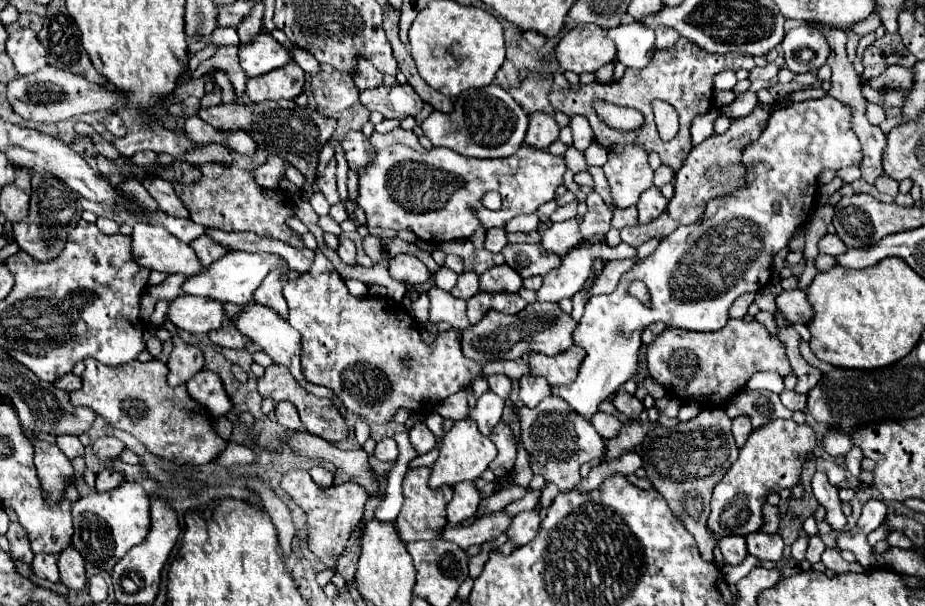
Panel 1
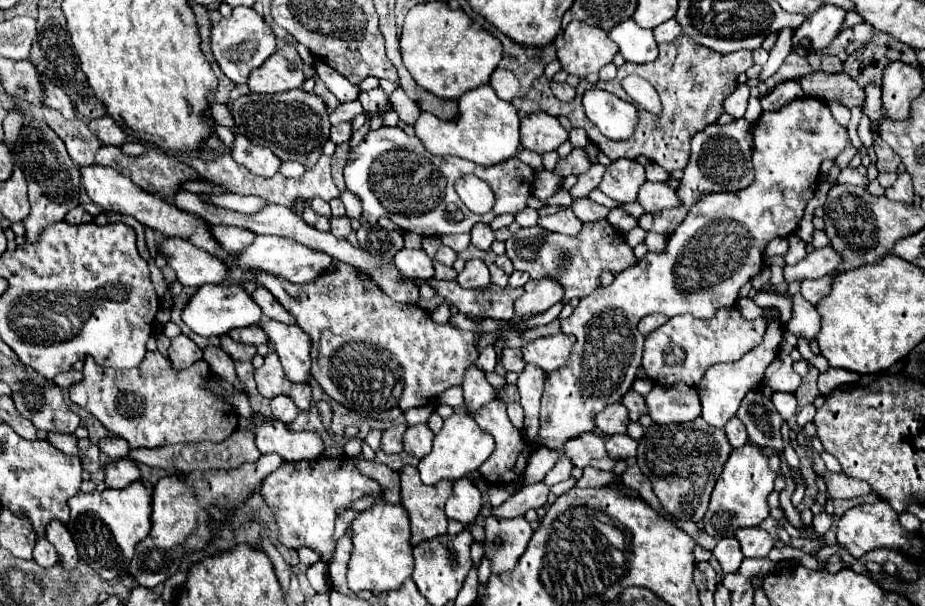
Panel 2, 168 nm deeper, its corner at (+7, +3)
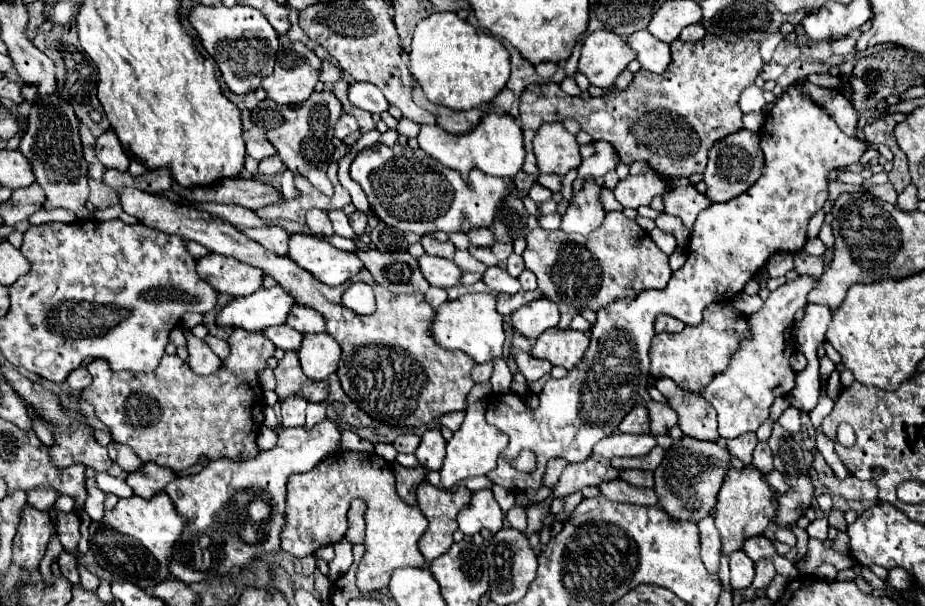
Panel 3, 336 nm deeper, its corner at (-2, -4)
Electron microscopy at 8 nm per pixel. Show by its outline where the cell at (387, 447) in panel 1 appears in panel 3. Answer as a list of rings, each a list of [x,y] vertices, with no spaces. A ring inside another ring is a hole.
[[[401,434],[401,436],[397,436],[397,438],[395,438],[393,446],[395,446],[395,450],[397,450],[397,452],[413,454],[413,452],[417,450],[419,442],[421,442],[421,438],[419,438],[417,434]]]

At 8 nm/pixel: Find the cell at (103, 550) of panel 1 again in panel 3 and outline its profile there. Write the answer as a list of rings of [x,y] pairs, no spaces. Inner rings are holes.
[[[159,492],[151,500],[133,496],[119,500],[113,510],[105,512],[103,520],[91,522],[89,544],[95,552],[97,562],[107,572],[121,580],[131,580],[141,588],[151,588],[169,578],[169,560],[173,554],[173,546],[183,534],[185,526],[187,520],[179,516],[165,492]]]

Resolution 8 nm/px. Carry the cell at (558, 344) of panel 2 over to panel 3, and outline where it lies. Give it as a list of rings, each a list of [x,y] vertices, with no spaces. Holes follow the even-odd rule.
[[[549,328],[537,338],[531,356],[545,358],[553,366],[563,366],[567,370],[573,370],[575,364],[583,358],[587,348],[589,348],[589,336],[585,332]]]

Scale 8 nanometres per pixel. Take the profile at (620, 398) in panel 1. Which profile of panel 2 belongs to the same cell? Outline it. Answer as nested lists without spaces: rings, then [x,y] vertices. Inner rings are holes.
[[[628,391],[628,393],[620,399],[620,403],[628,409],[628,413],[630,413],[630,421],[638,421],[638,419],[640,419],[640,415],[644,415],[644,413],[646,413],[644,397],[642,397],[642,395],[638,395],[636,391]]]

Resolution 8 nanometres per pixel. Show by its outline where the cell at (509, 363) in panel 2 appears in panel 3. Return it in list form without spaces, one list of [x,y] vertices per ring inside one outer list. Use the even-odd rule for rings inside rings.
[[[511,350],[515,354],[515,360],[517,360],[517,366],[519,366],[519,372],[527,378],[527,382],[535,382],[539,380],[541,376],[549,374],[551,372],[551,364],[547,364],[547,360],[539,360],[539,358],[533,358],[531,354],[527,352],[521,352],[521,350]]]

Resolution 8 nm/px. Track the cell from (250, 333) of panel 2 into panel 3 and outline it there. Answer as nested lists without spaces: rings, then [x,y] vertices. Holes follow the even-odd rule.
[[[281,324],[281,326],[275,326],[275,328],[267,328],[265,330],[265,336],[275,342],[277,348],[283,348],[283,350],[297,350],[301,346],[301,340],[303,340],[303,334],[289,328],[287,324]]]

